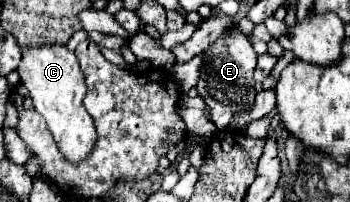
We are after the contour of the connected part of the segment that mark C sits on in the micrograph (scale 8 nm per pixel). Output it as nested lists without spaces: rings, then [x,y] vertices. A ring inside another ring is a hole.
[[[42,45],[22,51],[22,63],[18,65],[18,73],[22,85],[32,97],[34,109],[44,117],[64,159],[70,163],[84,161],[92,153],[98,135],[94,121],[82,103],[86,95],[86,83],[74,51],[70,51],[66,45]]]

